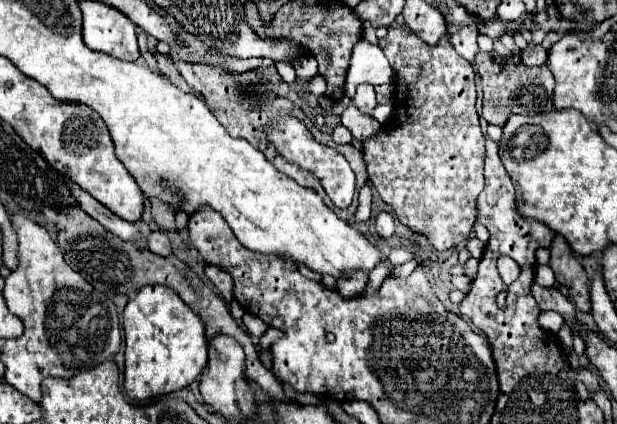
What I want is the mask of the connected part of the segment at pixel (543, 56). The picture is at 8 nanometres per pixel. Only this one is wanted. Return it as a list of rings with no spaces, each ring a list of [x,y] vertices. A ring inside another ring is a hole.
[[[527,46],[521,54],[521,62],[529,68],[533,66],[543,66],[547,62],[547,50],[541,46]]]

